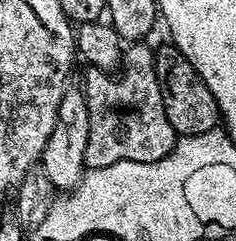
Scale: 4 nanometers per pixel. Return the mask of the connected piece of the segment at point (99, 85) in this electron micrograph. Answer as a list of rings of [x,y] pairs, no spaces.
[[[137,42],[124,49],[125,76],[101,68],[84,69],[83,91],[87,118],[91,118],[91,130],[87,130],[86,169],[111,166],[124,160],[159,162],[177,145],[179,137],[171,122],[167,122],[167,110],[163,110],[163,94],[159,94],[159,78],[155,78],[154,49],[149,46]]]

